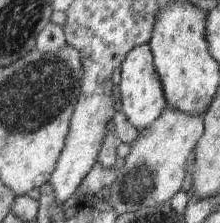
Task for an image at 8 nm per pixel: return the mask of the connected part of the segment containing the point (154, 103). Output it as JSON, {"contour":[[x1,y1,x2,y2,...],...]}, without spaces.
{"contour":[[148,43,139,45,130,50,122,64,121,82,118,87,121,97,121,108,130,124,139,131,151,126,156,118,168,106,161,81,155,70,154,58]]}

